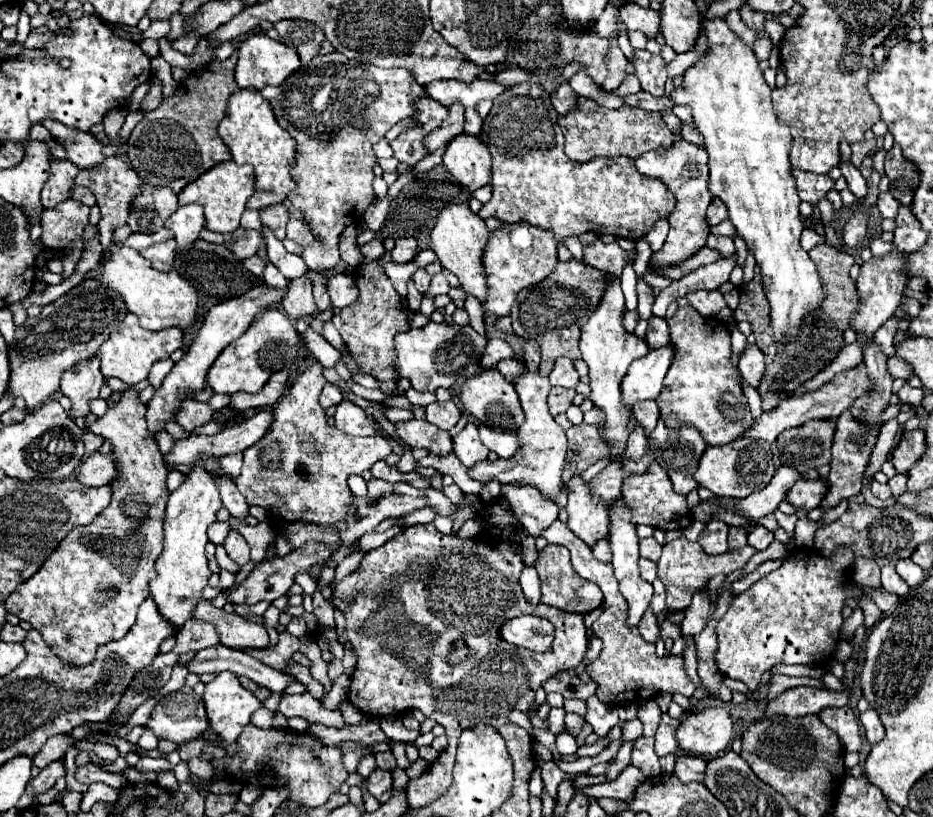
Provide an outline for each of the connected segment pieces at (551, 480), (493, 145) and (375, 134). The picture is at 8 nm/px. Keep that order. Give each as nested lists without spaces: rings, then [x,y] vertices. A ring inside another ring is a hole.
[[[526,373],[522,377],[514,379],[514,387],[516,393],[520,397],[526,421],[520,425],[518,429],[518,437],[520,437],[520,457],[512,457],[512,461],[482,461],[478,465],[474,465],[470,469],[470,477],[478,479],[478,481],[500,481],[500,483],[528,483],[532,487],[536,487],[544,497],[556,499],[562,489],[562,471],[564,471],[564,461],[566,461],[566,433],[564,429],[554,421],[554,417],[548,413],[548,405],[546,405],[546,397],[550,393],[550,383],[546,377],[538,375],[538,373]]]
[[[520,83],[494,99],[494,107],[484,121],[480,135],[484,139],[484,145],[488,145],[492,153],[492,199],[478,211],[480,219],[486,220],[494,215],[504,223],[526,221],[540,229],[552,229],[558,245],[562,245],[566,237],[580,237],[588,231],[596,235],[612,233],[614,237],[638,241],[640,237],[646,237],[646,233],[660,219],[670,217],[672,209],[676,207],[676,199],[660,179],[644,177],[630,157],[596,157],[586,163],[568,159],[568,155],[564,153],[562,129],[550,119],[558,119],[558,113],[550,103],[550,93],[544,93],[540,85]]]
[[[330,53],[314,57],[308,67],[300,67],[298,73],[292,73],[284,85],[264,87],[260,95],[272,105],[280,127],[286,129],[298,143],[296,167],[292,169],[292,177],[298,177],[298,185],[294,191],[290,191],[290,203],[304,213],[306,221],[310,223],[310,231],[316,237],[312,245],[304,247],[302,259],[308,269],[326,273],[340,263],[340,235],[350,223],[356,223],[356,219],[360,219],[364,209],[376,197],[372,189],[376,163],[372,145],[378,143],[398,121],[416,113],[416,101],[426,95],[424,85],[416,83],[416,77],[410,69],[380,69],[376,65],[352,61],[342,53]]]

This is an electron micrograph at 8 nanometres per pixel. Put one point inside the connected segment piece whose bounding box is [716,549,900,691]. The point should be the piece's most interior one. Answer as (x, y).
(793, 615)

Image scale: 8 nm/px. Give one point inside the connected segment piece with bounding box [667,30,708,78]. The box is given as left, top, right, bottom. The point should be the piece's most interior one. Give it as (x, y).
(677, 67)

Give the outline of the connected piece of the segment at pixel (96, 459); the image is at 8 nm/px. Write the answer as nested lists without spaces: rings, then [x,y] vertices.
[[[96,451],[96,453],[92,453],[82,463],[76,479],[82,485],[88,485],[88,487],[100,487],[100,485],[110,483],[112,481],[112,475],[116,475],[112,455],[102,455],[102,453]]]

